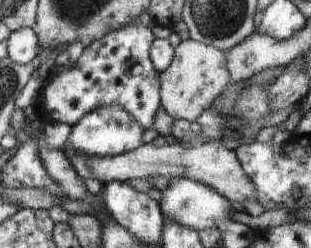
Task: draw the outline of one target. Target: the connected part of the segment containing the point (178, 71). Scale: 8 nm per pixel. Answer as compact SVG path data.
M188 38L174 48L174 59L166 71L160 73L160 99L162 107L173 119L196 121L228 85L227 57L220 48L198 43Z

